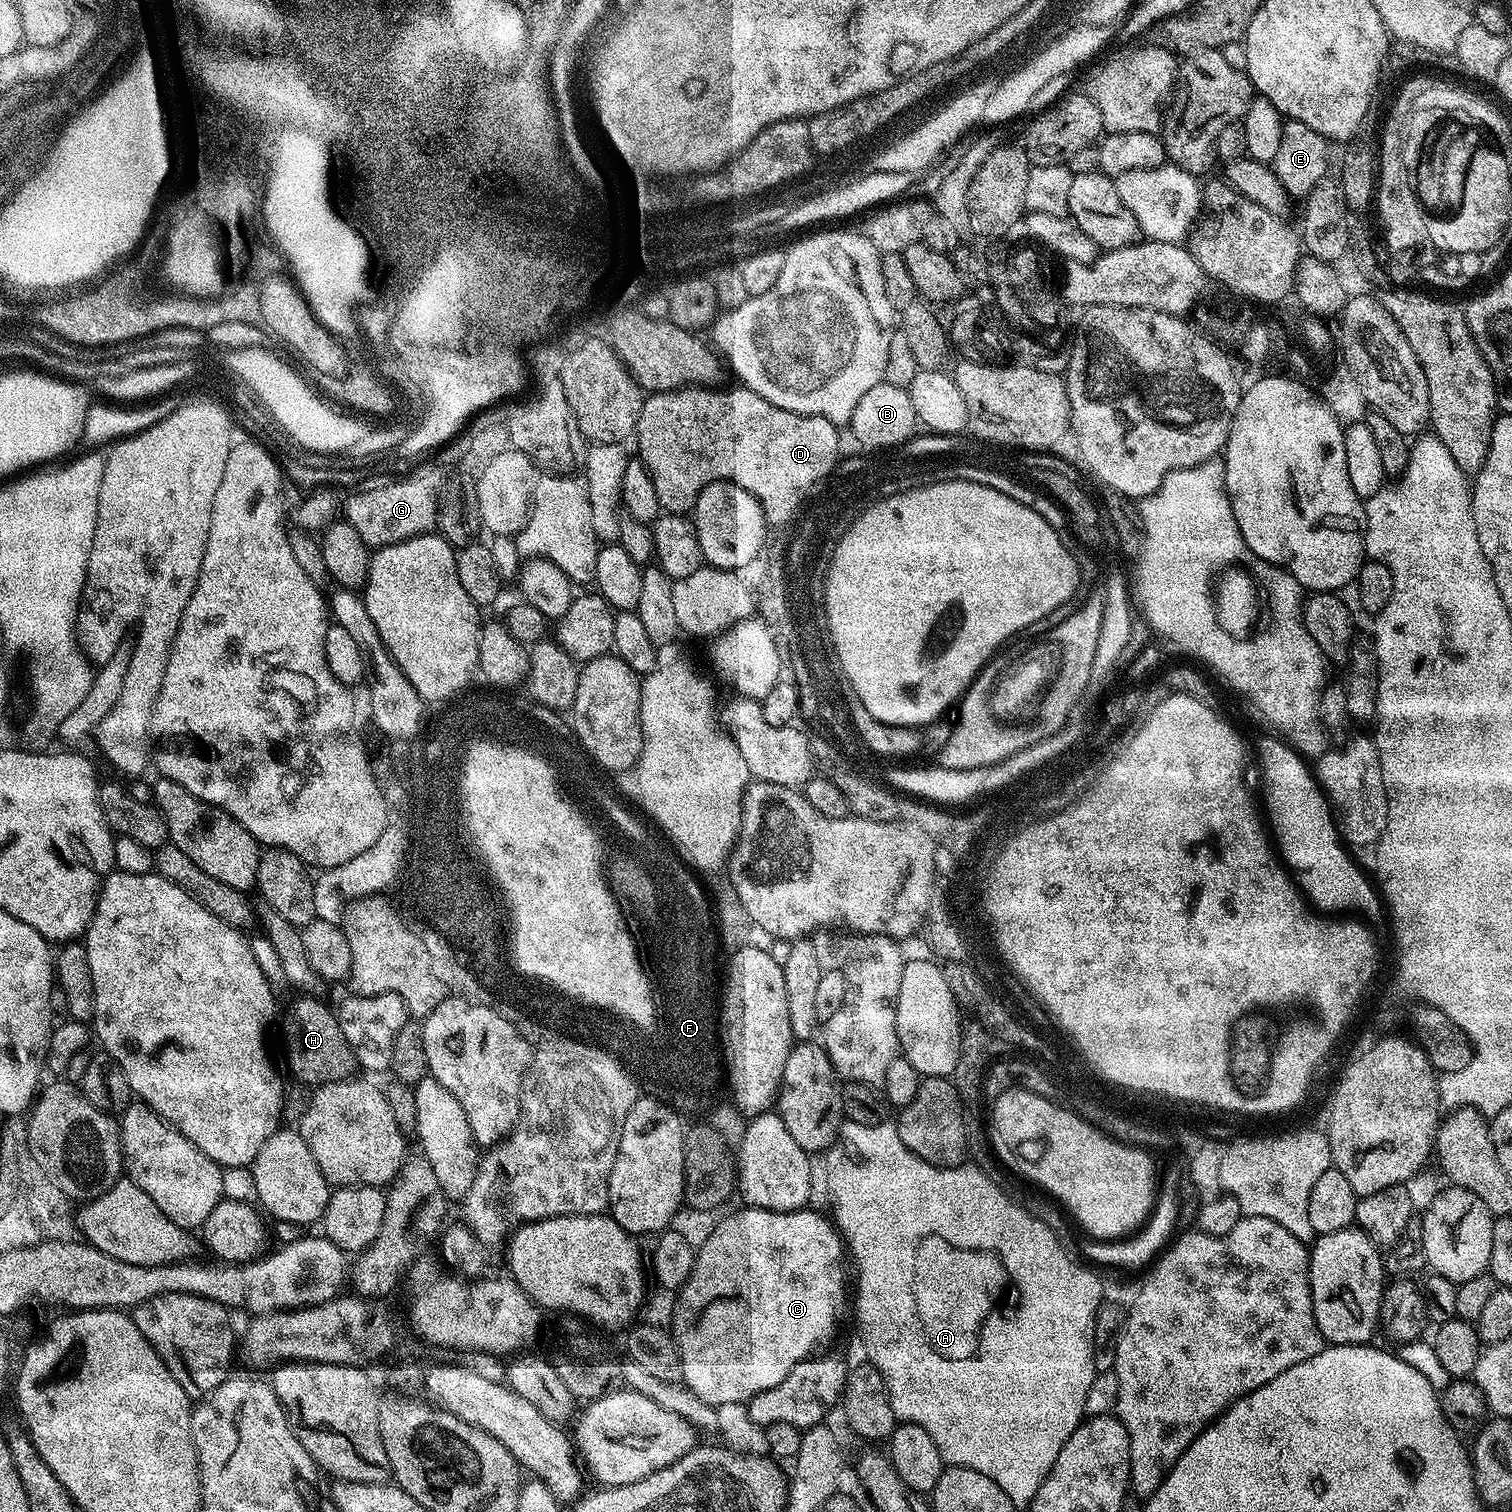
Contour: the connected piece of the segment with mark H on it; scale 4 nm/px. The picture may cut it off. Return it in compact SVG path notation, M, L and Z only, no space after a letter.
M307 994L292 1004L284 1020L284 1040L288 1043L288 1068L295 1079L309 1086L319 1086L347 1080L357 1071L358 1065L350 1050L350 1042L342 1035L342 1026L335 1011L327 1008L323 999Z

